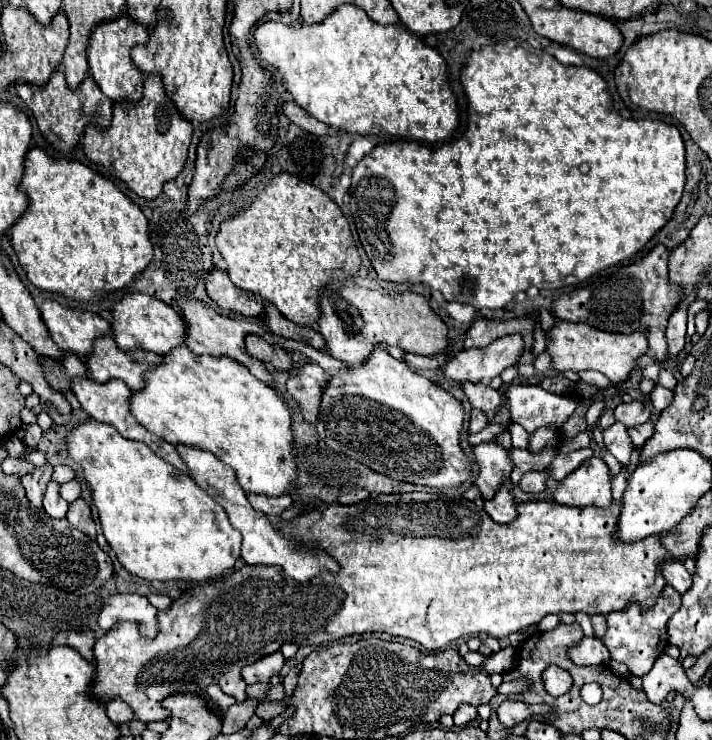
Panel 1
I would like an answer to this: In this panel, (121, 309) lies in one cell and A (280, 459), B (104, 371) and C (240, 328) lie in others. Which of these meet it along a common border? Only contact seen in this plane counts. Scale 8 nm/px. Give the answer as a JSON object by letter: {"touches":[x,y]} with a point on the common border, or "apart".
{"A":{"touches":[171,349]},"B":{"touches":[133,349]},"C":{"touches":[182,321]}}

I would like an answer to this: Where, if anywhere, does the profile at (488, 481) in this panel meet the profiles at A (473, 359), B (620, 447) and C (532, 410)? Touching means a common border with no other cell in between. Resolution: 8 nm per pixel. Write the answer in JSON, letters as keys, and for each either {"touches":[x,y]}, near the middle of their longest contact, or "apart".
{"A":"apart","B":"apart","C":"apart"}

